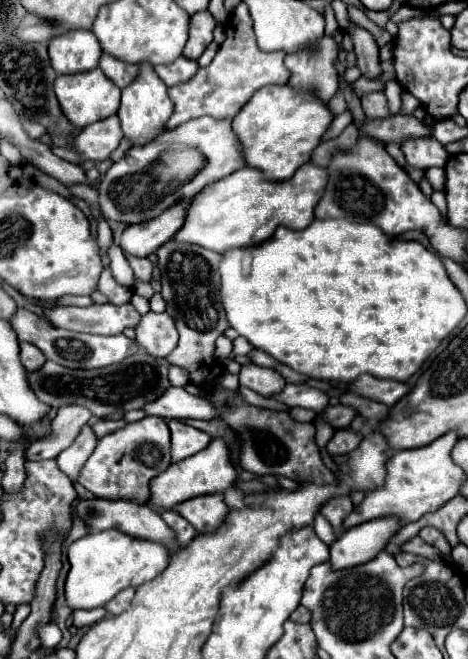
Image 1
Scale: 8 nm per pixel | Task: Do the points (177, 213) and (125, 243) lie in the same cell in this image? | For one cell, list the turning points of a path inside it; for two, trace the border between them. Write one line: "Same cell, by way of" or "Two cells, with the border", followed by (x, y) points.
Same cell, by way of (151, 231)

